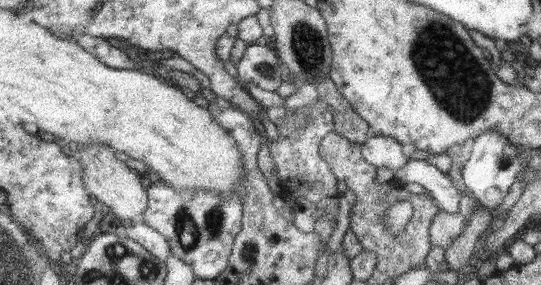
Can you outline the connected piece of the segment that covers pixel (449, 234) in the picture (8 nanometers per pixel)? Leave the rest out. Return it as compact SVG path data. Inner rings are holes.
M460 187L460 203L458 211L454 214L447 214L439 211L433 218L429 229L429 242L431 246L446 249L456 237L460 236L462 229L466 227L468 217L472 215L474 207L473 198L469 198L468 192Z

